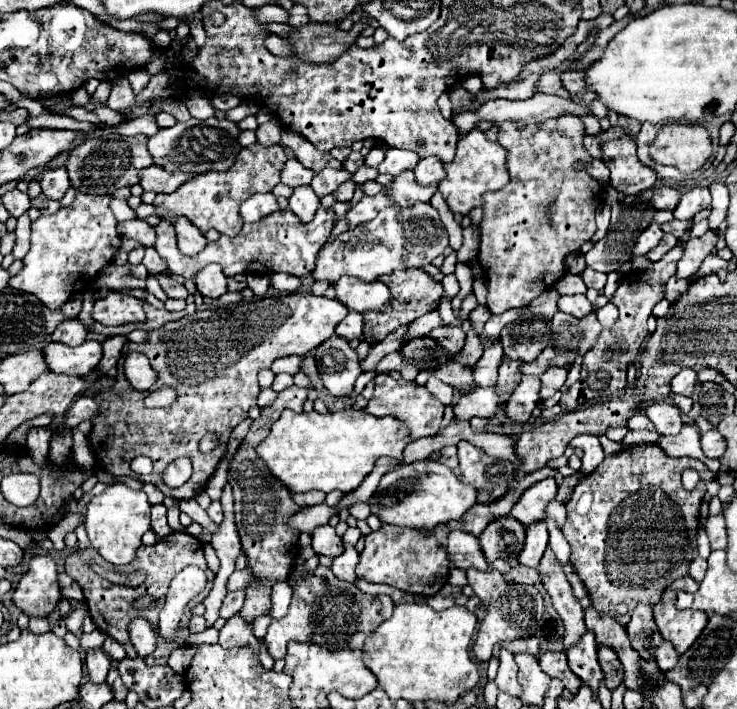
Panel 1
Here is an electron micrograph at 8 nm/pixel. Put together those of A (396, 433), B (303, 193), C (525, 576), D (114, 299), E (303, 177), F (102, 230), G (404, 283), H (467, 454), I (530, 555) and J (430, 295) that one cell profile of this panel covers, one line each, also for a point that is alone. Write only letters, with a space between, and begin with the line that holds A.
A
B
C
D
E
F
G J
H
I

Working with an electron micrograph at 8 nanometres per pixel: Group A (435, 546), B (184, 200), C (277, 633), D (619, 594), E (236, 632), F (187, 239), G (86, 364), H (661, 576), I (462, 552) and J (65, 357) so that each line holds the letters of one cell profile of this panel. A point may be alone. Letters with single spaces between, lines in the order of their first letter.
A
B
C
D H
E
F
G J
I

